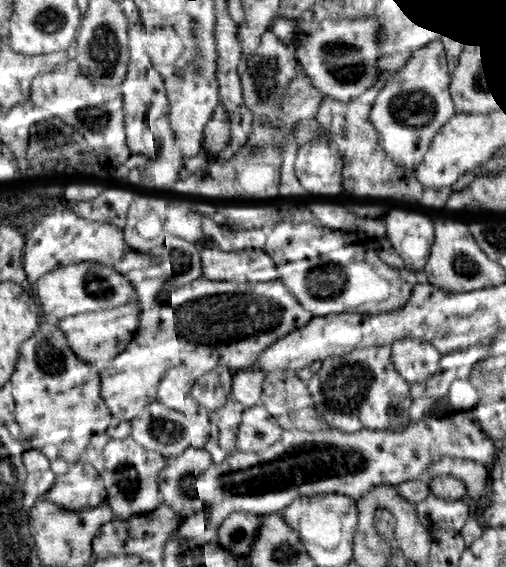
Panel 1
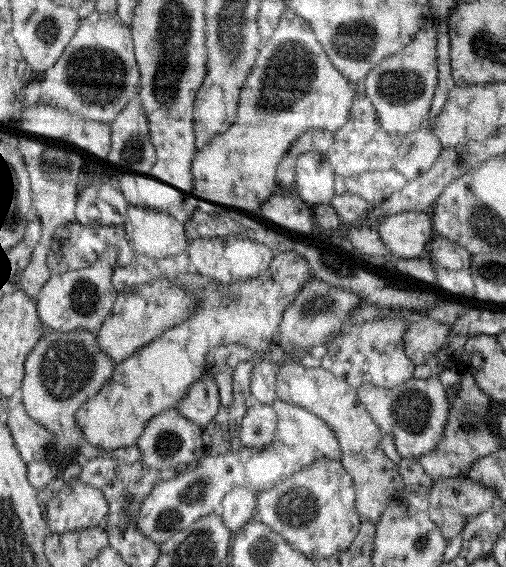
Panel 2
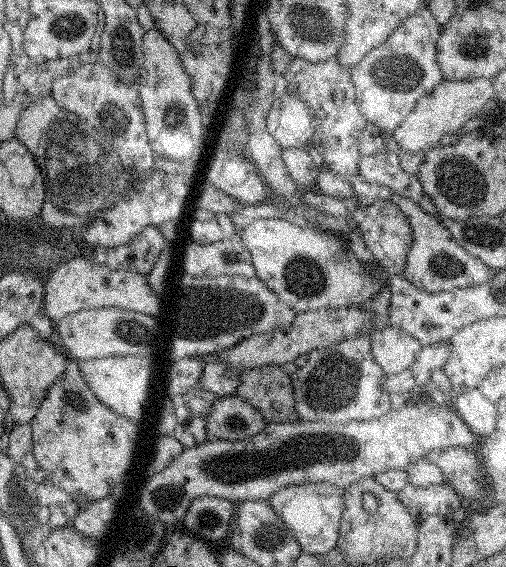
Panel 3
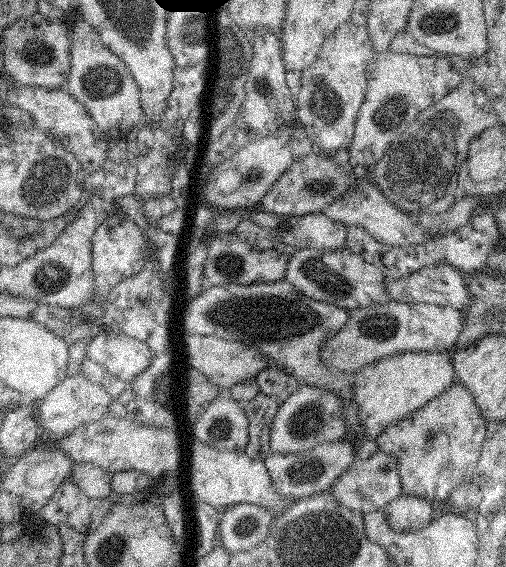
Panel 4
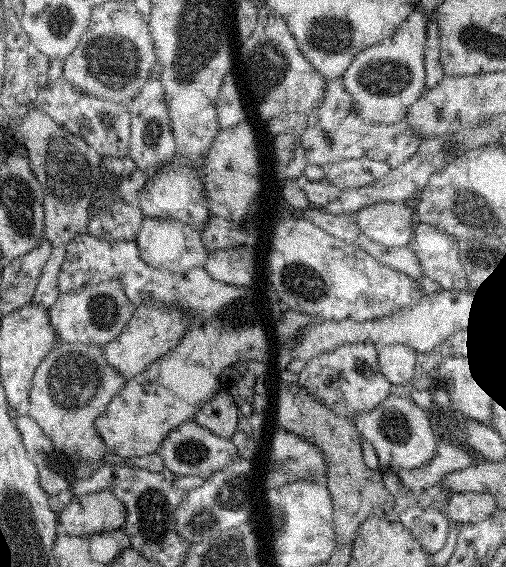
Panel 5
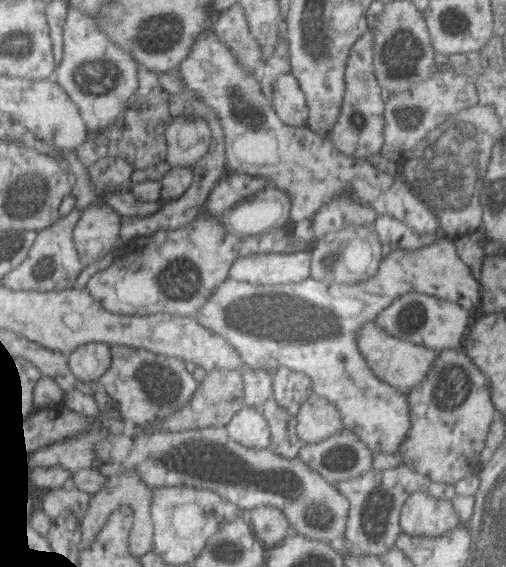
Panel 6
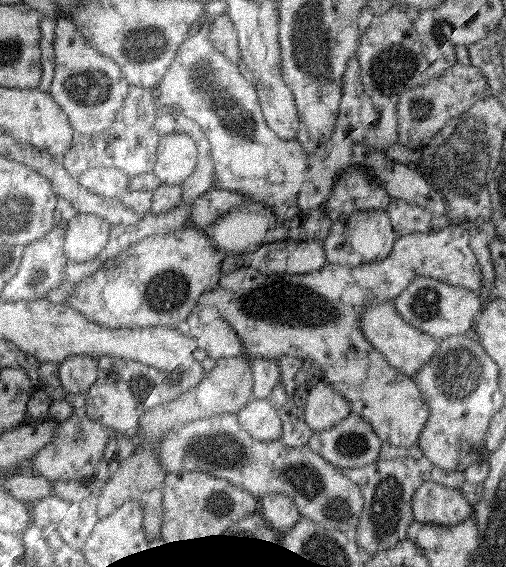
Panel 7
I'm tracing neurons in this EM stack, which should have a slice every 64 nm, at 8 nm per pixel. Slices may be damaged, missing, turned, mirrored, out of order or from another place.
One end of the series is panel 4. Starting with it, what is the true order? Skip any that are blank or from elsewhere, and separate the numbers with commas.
4, 3, 1, 6, 7, 5, 2

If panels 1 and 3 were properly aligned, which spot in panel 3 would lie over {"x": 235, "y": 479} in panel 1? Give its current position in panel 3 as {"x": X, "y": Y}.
{"x": 205, "y": 466}

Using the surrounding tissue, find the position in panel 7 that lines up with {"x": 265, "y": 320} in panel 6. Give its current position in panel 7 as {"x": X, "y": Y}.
{"x": 275, "y": 308}

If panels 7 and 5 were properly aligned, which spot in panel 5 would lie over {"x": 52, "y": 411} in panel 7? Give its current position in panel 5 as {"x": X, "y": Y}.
{"x": 424, "y": 401}

